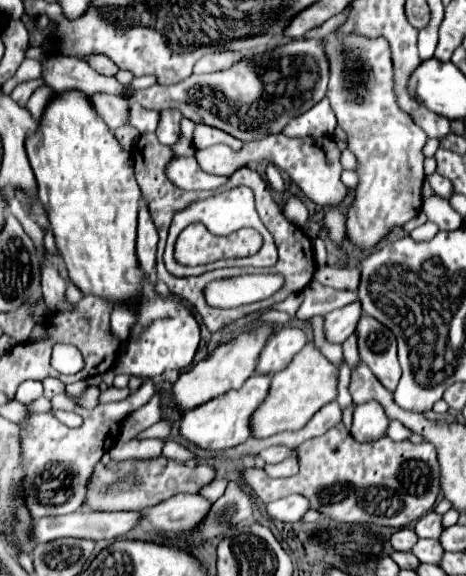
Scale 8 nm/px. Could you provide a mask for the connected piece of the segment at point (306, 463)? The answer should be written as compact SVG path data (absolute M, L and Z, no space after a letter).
M338 423L324 435L302 443L298 449L298 461L300 461L300 473L296 477L270 479L262 469L246 469L244 479L254 489L256 497L262 503L270 503L270 501L286 497L290 493L298 493L310 501L312 509L316 509L336 521L374 523L374 525L386 525L386 527L404 527L412 521L418 521L434 507L438 493L440 493L438 457L434 453L434 445L430 445L426 441L420 445L414 445L410 441L394 443L390 437L382 437L374 443L358 443L350 437L346 427L342 423Z

